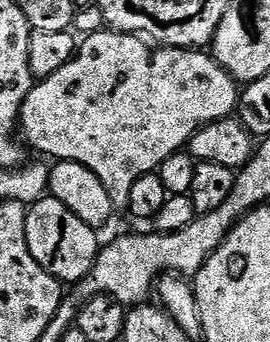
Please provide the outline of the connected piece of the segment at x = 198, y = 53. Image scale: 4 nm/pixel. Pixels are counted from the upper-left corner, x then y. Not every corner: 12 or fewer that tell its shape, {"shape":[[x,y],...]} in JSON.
{"shape":[[91,32],[37,81],[20,136],[115,209],[233,117],[209,51]]}

